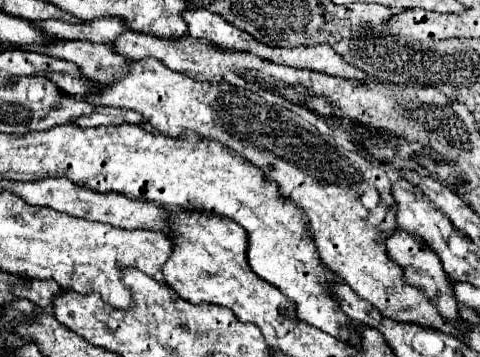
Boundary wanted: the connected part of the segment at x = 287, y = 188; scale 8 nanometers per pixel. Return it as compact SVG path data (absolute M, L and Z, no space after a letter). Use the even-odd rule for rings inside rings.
M160 60L132 62L130 76L126 76L126 80L120 80L118 84L108 84L108 86L90 84L82 78L70 78L62 74L48 74L48 78L54 84L58 84L58 88L62 88L64 92L68 92L70 96L78 96L78 98L86 96L86 88L102 88L102 96L98 96L100 106L116 106L116 108L134 110L142 114L146 122L164 136L180 138L180 136L186 136L188 132L196 132L200 138L218 140L222 146L234 150L244 160L260 168L268 180L276 182L282 198L292 200L296 208L304 212L304 216L308 218L308 232L312 234L312 240L320 254L322 264L328 270L332 270L338 278L342 278L360 298L368 300L372 306L376 306L384 316L392 320L416 322L420 326L432 326L436 330L452 334L448 324L444 324L442 316L434 312L434 306L430 304L430 300L426 300L426 296L418 292L416 288L406 286L406 282L402 280L402 268L390 262L390 258L386 256L386 248L382 240L384 236L388 236L390 232L398 228L396 216L394 216L394 198L390 196L392 180L386 176L386 172L380 170L378 162L364 160L362 154L338 146L334 138L328 134L328 130L324 128L324 124L320 122L320 118L310 114L300 104L292 104L282 94L274 92L272 88L248 90L248 88L232 86L228 82L200 82L182 72L172 72ZM366 186L376 188L380 194L380 202L374 208L366 208L362 204L362 194Z

